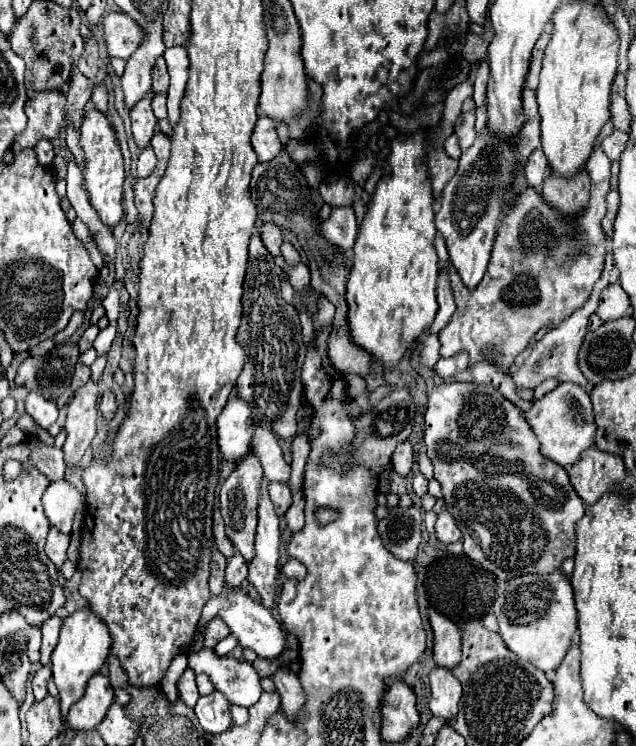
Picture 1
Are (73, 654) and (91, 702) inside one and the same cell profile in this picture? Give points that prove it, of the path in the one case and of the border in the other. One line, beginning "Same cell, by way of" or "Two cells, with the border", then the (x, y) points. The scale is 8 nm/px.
Two cells, with the border (66, 723), (69, 708), (84, 696), (87, 682), (95, 674), (99, 673)

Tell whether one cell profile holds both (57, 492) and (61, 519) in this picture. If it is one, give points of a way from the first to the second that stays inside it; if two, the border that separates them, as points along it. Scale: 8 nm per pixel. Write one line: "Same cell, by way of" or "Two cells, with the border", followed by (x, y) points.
Same cell, by way of (54, 506)

